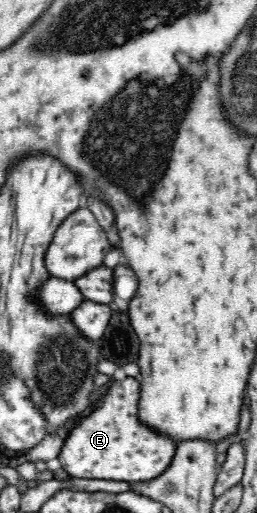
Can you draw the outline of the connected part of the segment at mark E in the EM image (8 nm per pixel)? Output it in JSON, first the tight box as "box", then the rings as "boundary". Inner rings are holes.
{"box":[58,376,176,481],"boundary":[[[126,376],[123,380],[116,380],[110,386],[107,394],[103,397],[103,403],[97,407],[91,414],[82,415],[75,422],[73,430],[65,439],[61,453],[58,458],[61,467],[68,472],[72,478],[80,479],[114,479],[114,481],[148,481],[162,471],[168,469],[172,463],[172,457],[176,453],[176,441],[172,437],[166,437],[164,433],[158,433],[146,425],[140,423],[138,419],[138,401],[140,401],[140,379],[138,377]]]}

